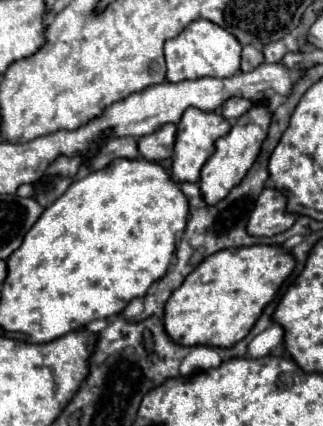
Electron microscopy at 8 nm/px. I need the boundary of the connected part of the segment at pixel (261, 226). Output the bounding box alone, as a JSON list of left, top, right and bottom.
[248,188,294,236]

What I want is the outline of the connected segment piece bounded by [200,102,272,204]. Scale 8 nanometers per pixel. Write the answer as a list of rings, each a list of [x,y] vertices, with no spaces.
[[[262,102],[252,104],[252,108],[244,116],[238,118],[238,122],[230,128],[230,132],[226,136],[222,136],[220,140],[216,140],[214,154],[204,164],[202,178],[200,178],[200,190],[202,190],[206,204],[220,202],[246,176],[248,168],[254,164],[254,160],[260,152],[260,146],[268,134],[270,118],[272,118],[272,114],[270,114],[268,104],[262,104]]]

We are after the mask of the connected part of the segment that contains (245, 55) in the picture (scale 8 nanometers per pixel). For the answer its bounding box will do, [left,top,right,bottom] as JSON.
[242,46,264,70]

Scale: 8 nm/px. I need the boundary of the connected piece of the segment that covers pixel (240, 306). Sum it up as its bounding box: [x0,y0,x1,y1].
[164,246,294,348]

